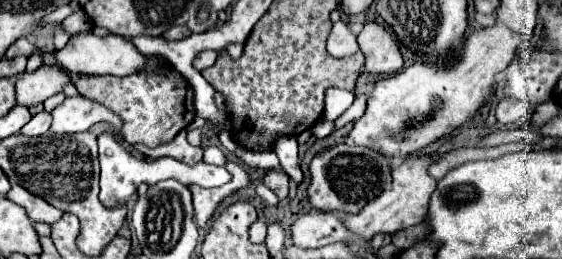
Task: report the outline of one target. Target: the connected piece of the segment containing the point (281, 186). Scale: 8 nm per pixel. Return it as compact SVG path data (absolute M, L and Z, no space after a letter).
M268 169L268 173L264 175L264 185L268 189L272 189L278 199L286 199L288 197L288 175L282 173L282 171L274 171L274 169Z

